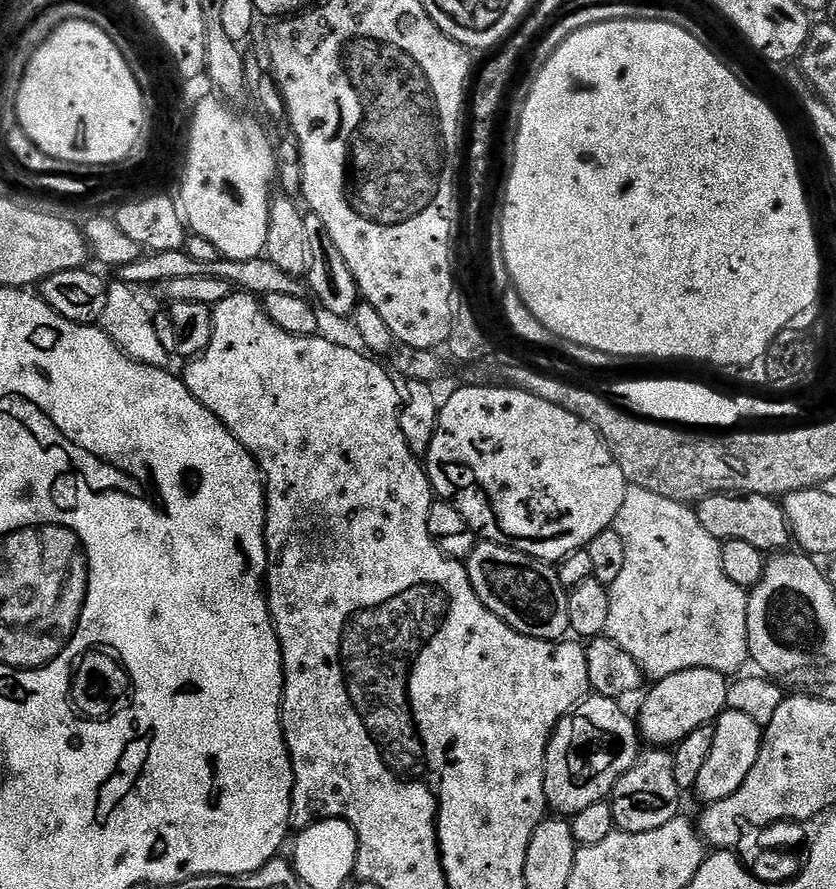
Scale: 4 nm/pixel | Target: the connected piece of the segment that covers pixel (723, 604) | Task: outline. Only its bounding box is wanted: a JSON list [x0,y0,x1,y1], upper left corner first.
[604,486,749,682]

